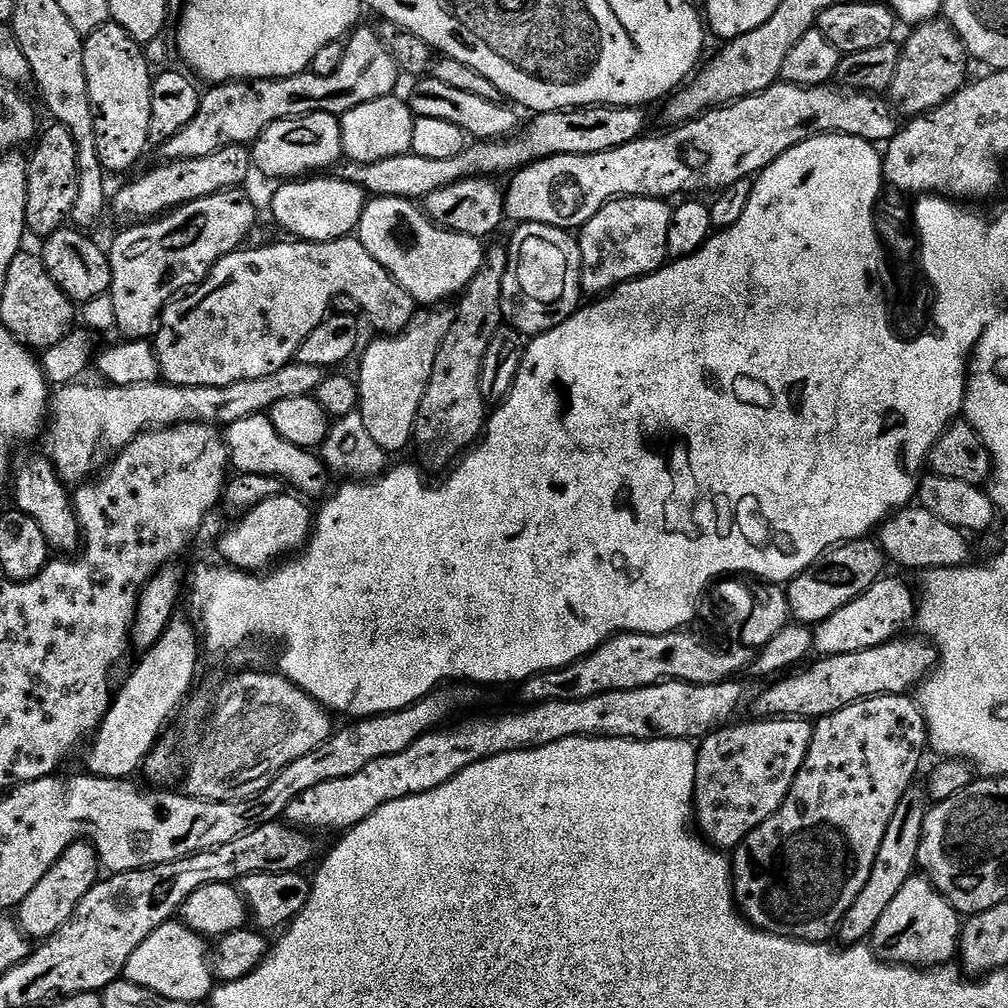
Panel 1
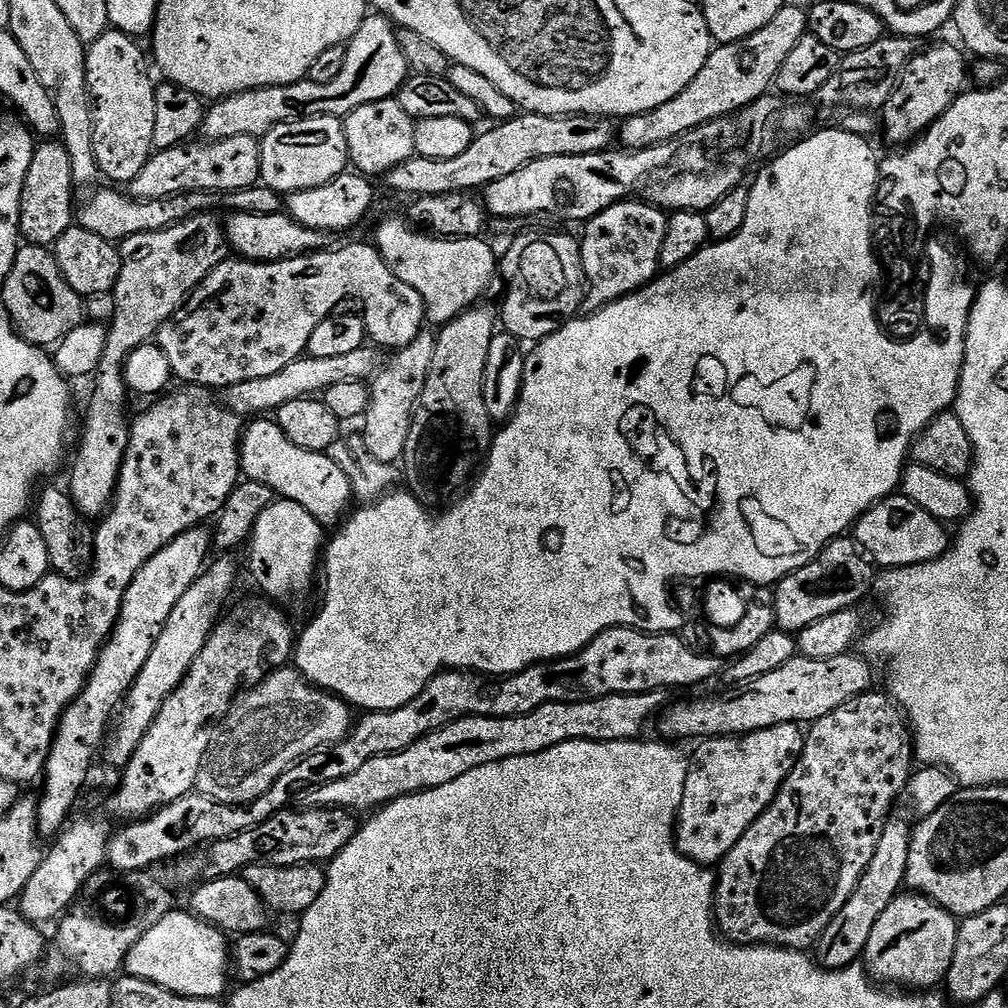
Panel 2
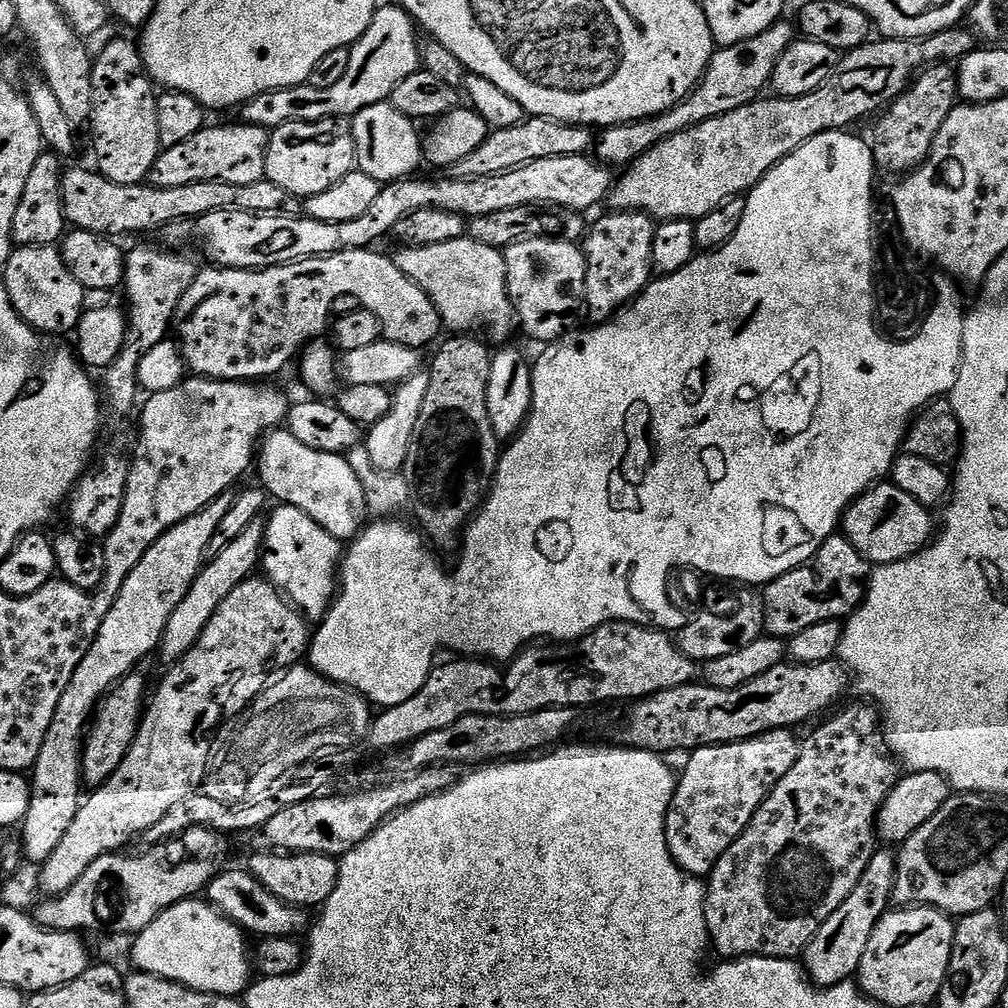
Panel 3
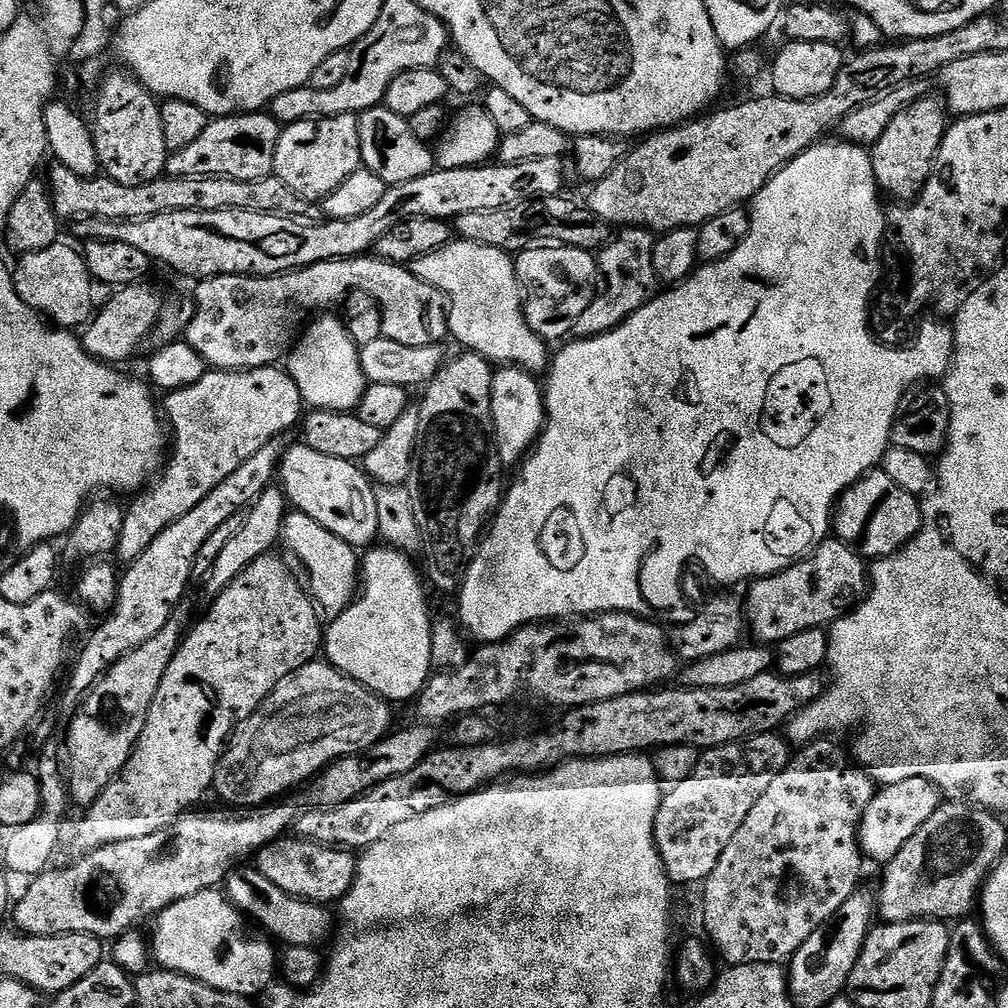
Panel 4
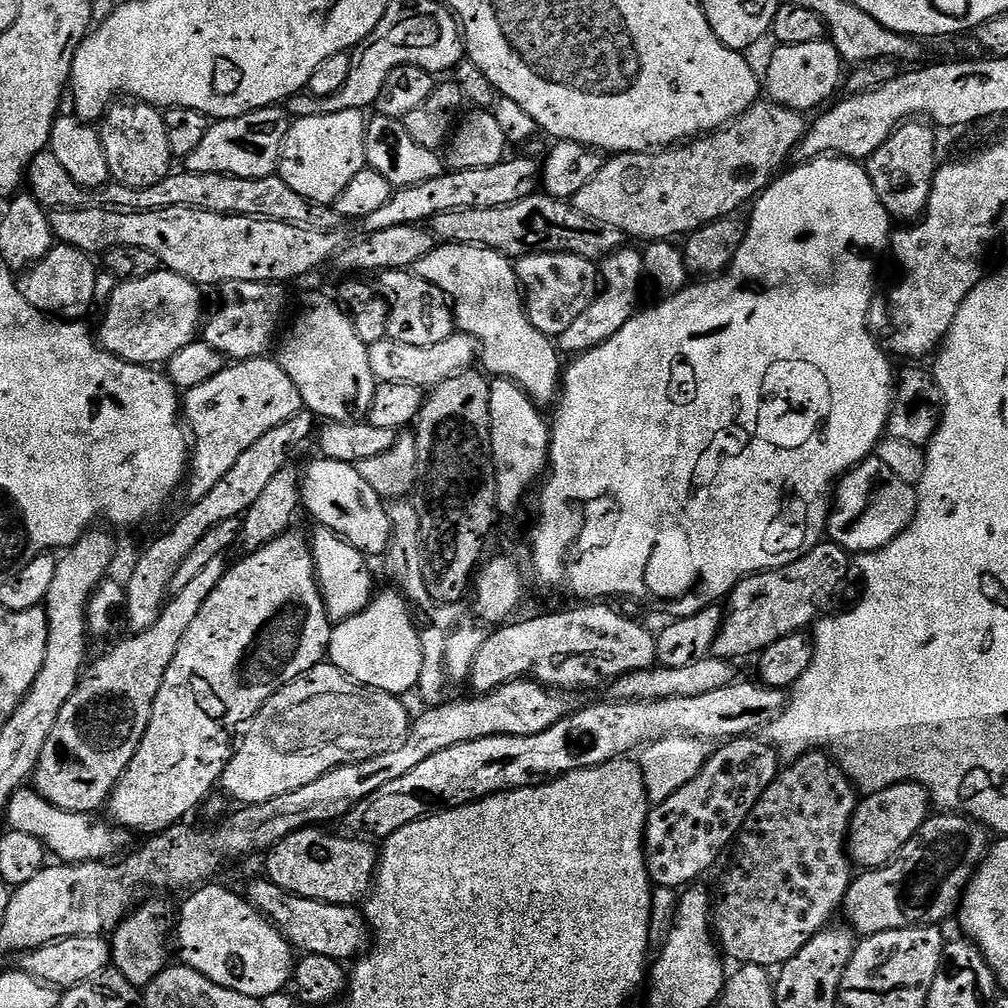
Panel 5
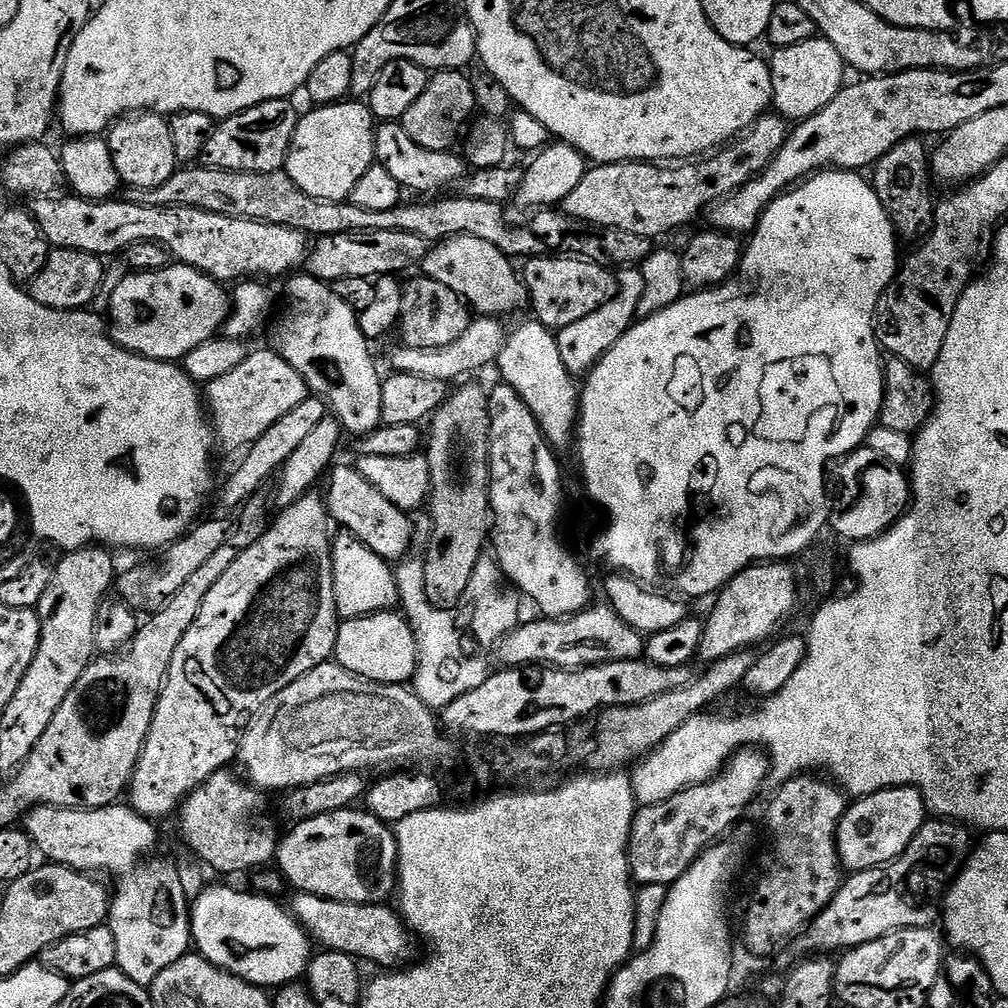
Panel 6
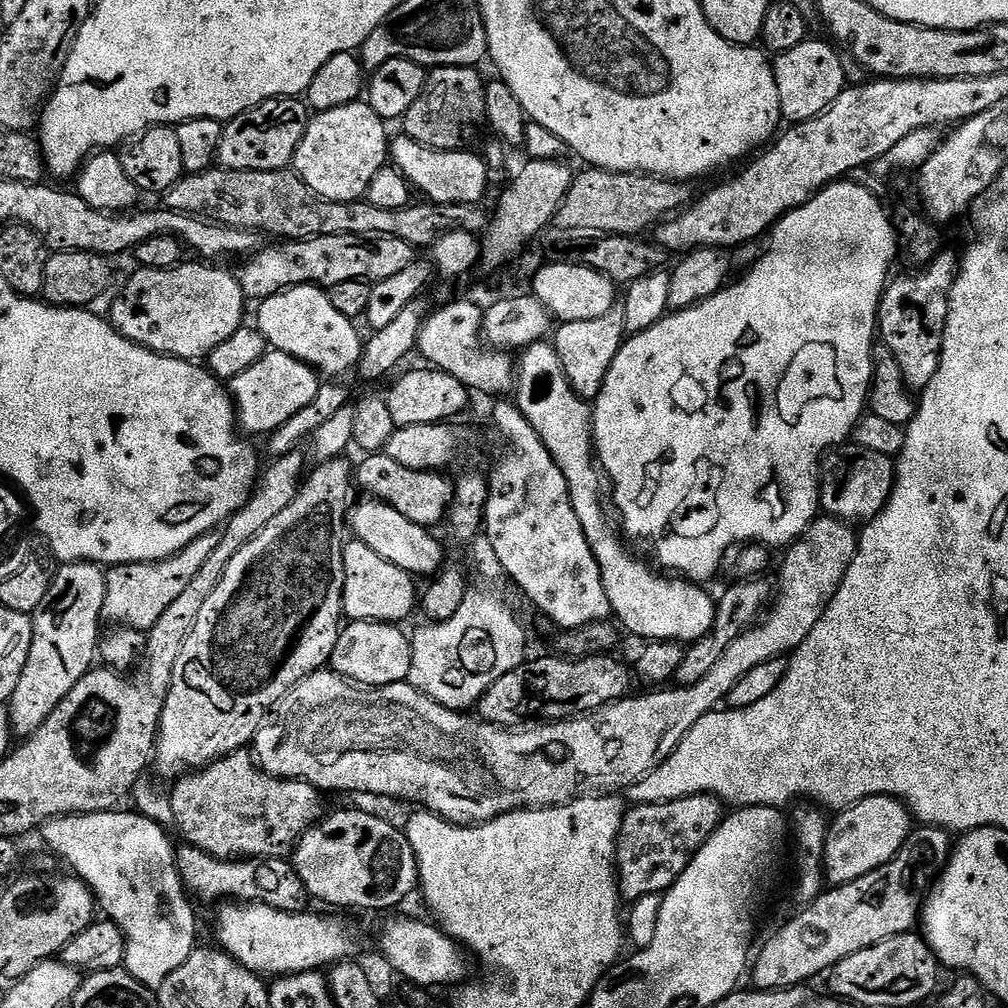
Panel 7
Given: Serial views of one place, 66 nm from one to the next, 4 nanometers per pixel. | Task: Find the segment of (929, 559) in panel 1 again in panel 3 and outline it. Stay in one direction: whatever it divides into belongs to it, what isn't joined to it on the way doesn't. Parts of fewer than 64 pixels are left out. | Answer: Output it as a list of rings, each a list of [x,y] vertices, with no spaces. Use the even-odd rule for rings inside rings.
[[[881,482],[872,485],[847,508],[842,517],[842,534],[868,559],[869,565],[893,564],[910,558],[928,547],[934,536],[933,513],[919,504],[906,490],[894,483]]]

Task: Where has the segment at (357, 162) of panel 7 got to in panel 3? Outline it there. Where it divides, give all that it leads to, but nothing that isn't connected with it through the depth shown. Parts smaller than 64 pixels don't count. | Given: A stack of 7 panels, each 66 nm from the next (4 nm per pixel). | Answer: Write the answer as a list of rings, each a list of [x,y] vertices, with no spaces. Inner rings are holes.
[[[329,118],[318,122],[288,122],[280,128],[271,129],[266,150],[266,170],[264,175],[274,186],[282,186],[291,196],[307,198],[314,194],[322,194],[322,190],[330,190],[334,182],[342,182],[346,174],[356,168],[356,151],[352,126],[347,119]]]

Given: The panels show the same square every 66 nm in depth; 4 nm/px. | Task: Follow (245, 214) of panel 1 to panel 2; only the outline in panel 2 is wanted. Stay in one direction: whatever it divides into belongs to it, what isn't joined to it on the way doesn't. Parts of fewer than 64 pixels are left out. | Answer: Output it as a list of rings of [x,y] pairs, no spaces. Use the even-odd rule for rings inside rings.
[[[216,214],[191,216],[181,224],[172,224],[157,232],[134,234],[119,245],[122,270],[118,274],[118,282],[112,292],[114,298],[114,314],[110,321],[106,350],[98,362],[94,373],[96,389],[92,392],[92,401],[88,404],[88,421],[84,424],[84,438],[80,442],[80,453],[72,464],[72,477],[66,485],[74,506],[81,517],[103,517],[112,506],[116,494],[116,483],[122,470],[124,455],[128,449],[130,431],[130,415],[128,416],[128,399],[130,393],[124,377],[124,363],[138,350],[138,346],[153,343],[160,335],[160,328],[173,314],[184,305],[185,299],[204,281],[220,261],[226,256],[226,228]]]

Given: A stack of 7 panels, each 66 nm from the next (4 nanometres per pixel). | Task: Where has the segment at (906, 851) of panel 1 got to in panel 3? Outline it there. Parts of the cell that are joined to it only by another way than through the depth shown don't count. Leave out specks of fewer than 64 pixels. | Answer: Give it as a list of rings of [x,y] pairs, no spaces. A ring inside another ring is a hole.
[[[888,848],[877,849],[859,878],[858,885],[854,886],[842,906],[823,923],[802,953],[805,975],[815,987],[832,988],[855,977],[874,926],[891,907],[895,881],[895,853]]]

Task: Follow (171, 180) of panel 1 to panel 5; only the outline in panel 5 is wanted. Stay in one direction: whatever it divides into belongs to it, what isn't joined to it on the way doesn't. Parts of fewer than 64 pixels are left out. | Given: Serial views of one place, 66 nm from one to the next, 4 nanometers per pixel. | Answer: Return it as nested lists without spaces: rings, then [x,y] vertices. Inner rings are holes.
[[[280,106],[259,108],[238,118],[215,121],[206,130],[206,138],[202,138],[194,154],[183,157],[183,167],[194,174],[222,174],[238,178],[275,176],[289,123],[289,113]]]

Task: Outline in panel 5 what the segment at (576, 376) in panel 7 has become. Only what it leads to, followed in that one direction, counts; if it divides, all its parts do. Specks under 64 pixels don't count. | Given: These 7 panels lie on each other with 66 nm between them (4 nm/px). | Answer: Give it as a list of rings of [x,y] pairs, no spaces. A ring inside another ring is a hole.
[[[625,246],[616,252],[611,252],[599,261],[598,280],[602,287],[597,291],[592,305],[582,310],[580,317],[567,330],[562,330],[562,334],[558,337],[559,351],[565,357],[575,358],[581,356],[583,352],[602,346],[602,342],[614,338],[614,334],[618,334],[618,330],[622,330],[626,322],[635,318],[641,307],[640,287],[646,284],[643,251],[639,247]]]

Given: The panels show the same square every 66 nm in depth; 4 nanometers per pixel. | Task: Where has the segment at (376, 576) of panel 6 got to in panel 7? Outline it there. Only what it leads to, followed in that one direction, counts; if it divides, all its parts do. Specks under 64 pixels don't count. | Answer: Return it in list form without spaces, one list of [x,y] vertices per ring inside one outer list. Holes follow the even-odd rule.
[[[355,538],[349,539],[344,545],[344,577],[342,578],[342,612],[349,621],[359,622],[370,620],[378,624],[399,625],[411,614],[412,608],[418,604],[418,588],[414,585],[414,578],[406,570],[394,566],[394,562],[386,562],[386,558],[378,558],[370,546]]]

